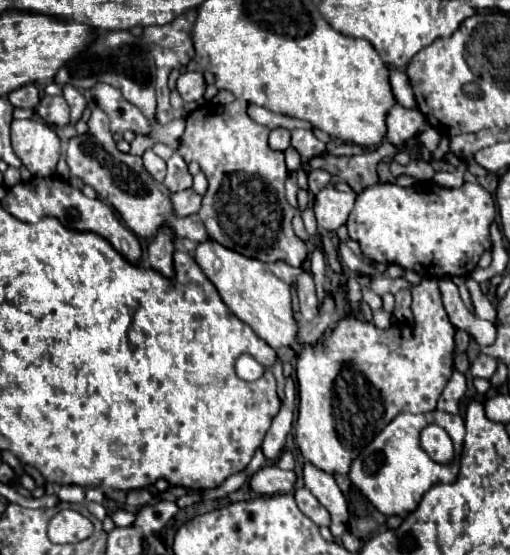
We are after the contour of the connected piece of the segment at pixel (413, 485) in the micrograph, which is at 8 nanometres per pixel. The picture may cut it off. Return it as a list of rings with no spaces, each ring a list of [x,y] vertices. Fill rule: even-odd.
[[[432,410],[428,416],[402,412],[376,436],[376,442],[372,442],[364,450],[364,454],[352,462],[348,476],[382,514],[386,514],[386,516],[410,514],[420,504],[422,494],[436,480],[456,480],[458,478],[458,472],[460,472],[458,458],[462,454],[462,436],[464,436],[464,426],[462,426],[460,416],[452,416],[452,414],[440,412],[440,410]],[[428,422],[442,426],[448,432],[448,436],[452,438],[454,452],[456,452],[456,460],[452,464],[444,466],[444,464],[430,460],[424,454],[424,450],[418,446],[418,432]]]

